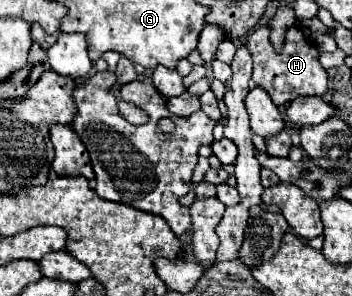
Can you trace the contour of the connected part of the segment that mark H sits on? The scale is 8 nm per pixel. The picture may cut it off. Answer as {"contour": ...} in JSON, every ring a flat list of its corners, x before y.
{"contour":[[261,25,247,37,247,47,253,55,253,83,263,87,273,103,285,105,301,95,325,95,327,93,327,71,319,63,319,49,307,39,305,31,297,25,285,29,285,41,281,51,275,51,271,43,271,27]]}

